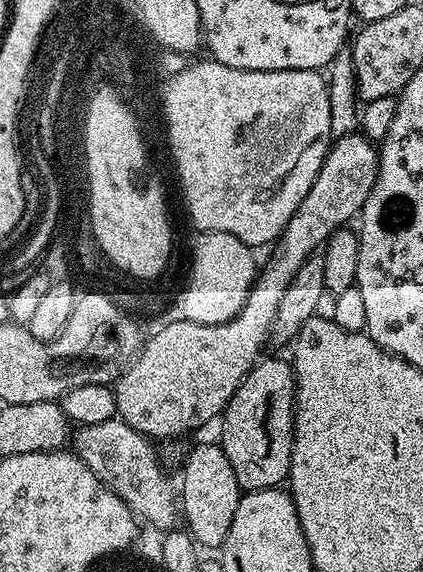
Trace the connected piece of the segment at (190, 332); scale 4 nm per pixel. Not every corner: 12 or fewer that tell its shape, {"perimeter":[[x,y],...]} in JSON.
{"perimeter":[[338,136],[221,325],[175,317],[113,384],[152,441],[218,420],[303,262],[362,212],[379,152]]}

